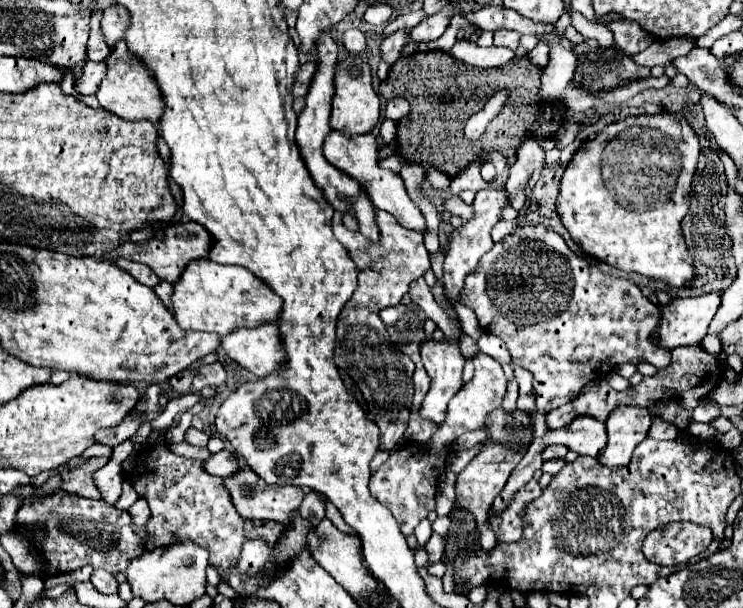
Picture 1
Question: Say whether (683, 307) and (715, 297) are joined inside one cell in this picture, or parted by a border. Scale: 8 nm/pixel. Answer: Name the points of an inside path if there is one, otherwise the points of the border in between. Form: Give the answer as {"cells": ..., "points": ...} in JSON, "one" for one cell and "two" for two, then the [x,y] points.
{"cells":"one","points":[[699,309]]}

